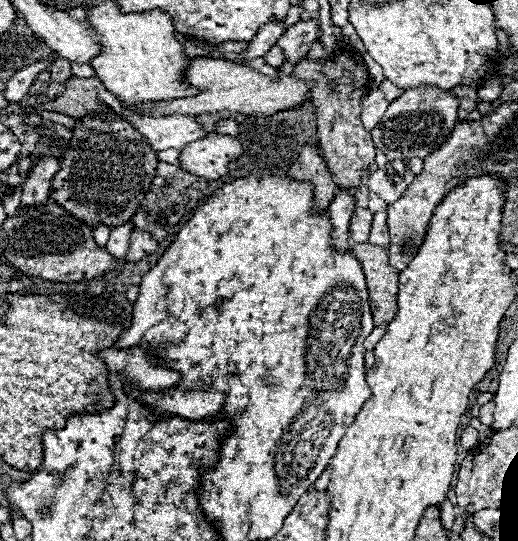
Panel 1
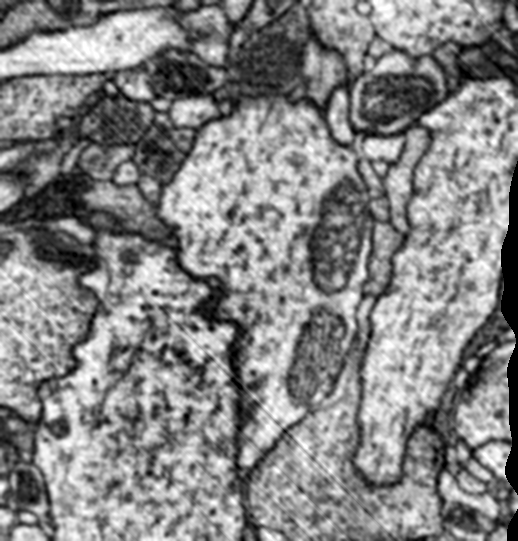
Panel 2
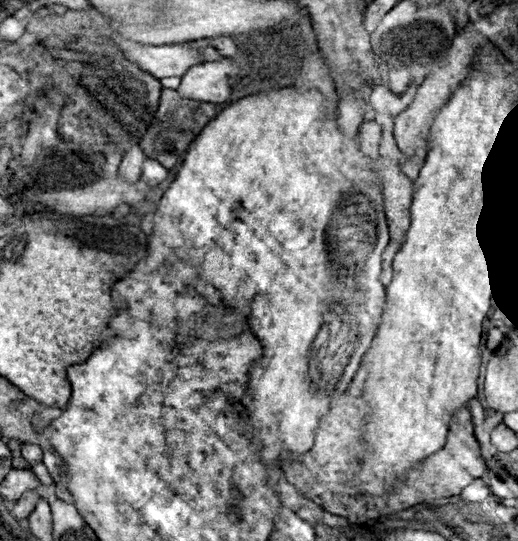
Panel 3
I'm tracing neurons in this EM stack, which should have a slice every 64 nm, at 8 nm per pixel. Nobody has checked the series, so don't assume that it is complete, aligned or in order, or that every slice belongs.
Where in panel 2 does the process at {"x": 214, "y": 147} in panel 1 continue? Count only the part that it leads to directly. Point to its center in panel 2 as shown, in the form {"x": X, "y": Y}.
{"x": 185, "y": 113}

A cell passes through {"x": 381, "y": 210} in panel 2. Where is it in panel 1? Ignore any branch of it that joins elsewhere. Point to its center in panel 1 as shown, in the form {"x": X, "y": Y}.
{"x": 379, "y": 237}

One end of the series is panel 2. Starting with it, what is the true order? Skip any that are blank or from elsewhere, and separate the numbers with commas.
2, 3, 1

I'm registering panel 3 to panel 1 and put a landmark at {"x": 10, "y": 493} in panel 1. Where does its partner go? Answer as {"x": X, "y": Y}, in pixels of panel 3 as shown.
{"x": 40, "y": 431}

